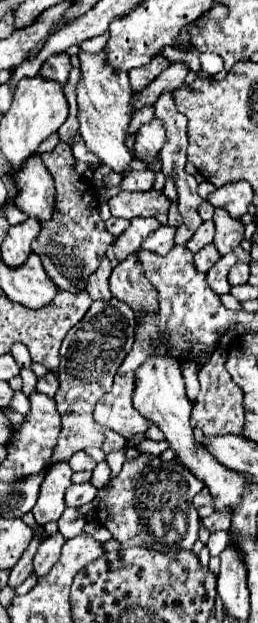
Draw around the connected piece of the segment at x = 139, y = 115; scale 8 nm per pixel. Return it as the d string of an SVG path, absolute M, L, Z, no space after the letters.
M146 106L135 112L128 127L128 136L135 134L142 125L151 121L155 117L154 112L154 106Z

